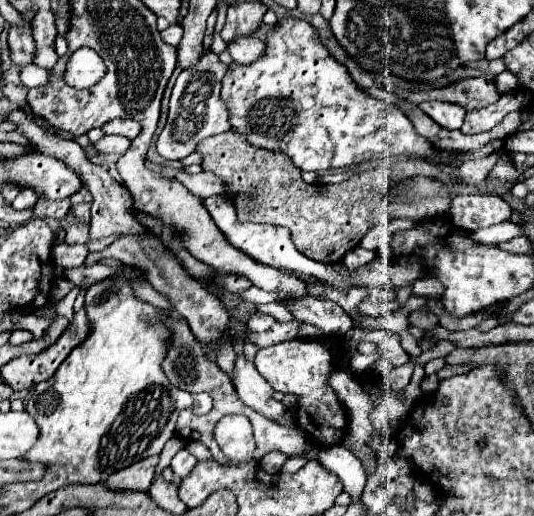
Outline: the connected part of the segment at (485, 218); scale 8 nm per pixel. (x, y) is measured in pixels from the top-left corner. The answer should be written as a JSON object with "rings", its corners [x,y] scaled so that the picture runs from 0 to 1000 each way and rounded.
{"rings":[[[860,376],[848,384],[837,417],[858,442],[895,446],[959,422],[959,403],[933,380]]]}

